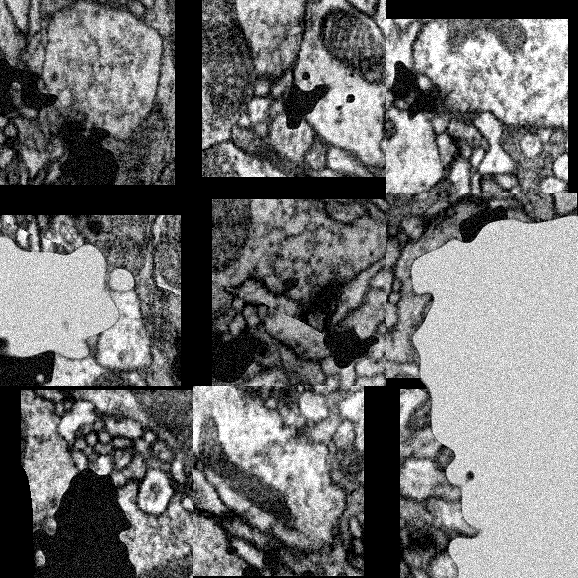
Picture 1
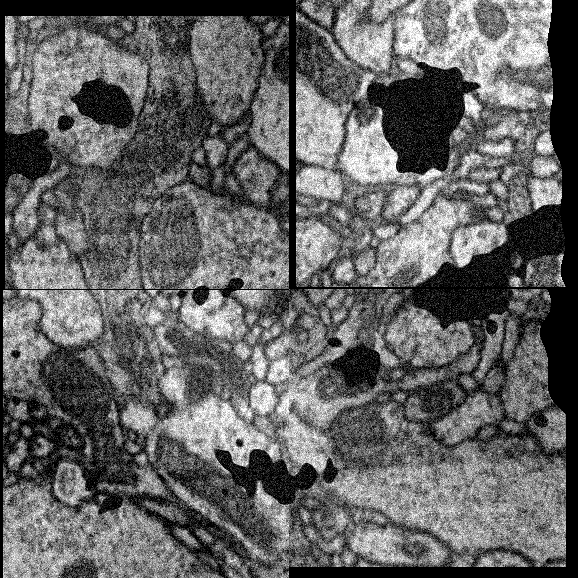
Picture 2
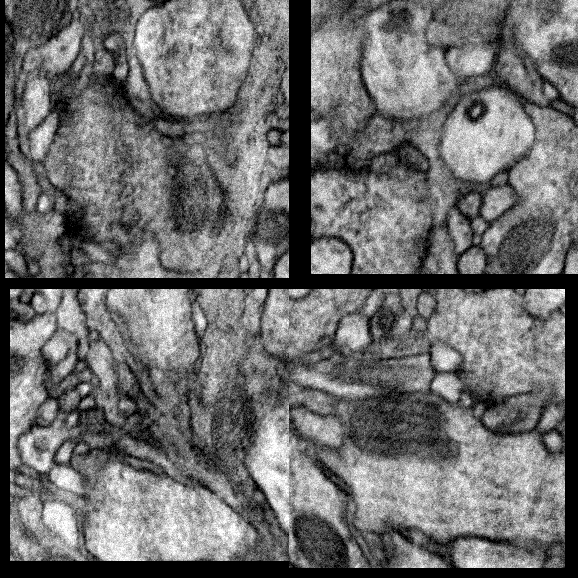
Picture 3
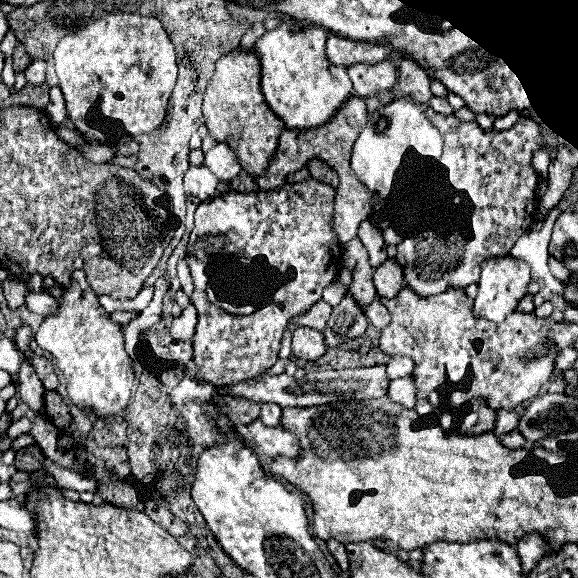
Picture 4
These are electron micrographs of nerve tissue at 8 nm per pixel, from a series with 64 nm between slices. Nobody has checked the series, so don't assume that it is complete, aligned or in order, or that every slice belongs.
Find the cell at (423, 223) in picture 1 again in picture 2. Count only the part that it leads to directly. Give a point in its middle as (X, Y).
(384, 232)

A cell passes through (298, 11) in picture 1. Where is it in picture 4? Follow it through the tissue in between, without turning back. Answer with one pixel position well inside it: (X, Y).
(234, 112)

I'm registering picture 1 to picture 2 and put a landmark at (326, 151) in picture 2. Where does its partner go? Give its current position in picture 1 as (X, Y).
(363, 133)

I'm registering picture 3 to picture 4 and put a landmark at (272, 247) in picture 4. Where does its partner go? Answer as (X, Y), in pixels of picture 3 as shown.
(358, 227)

